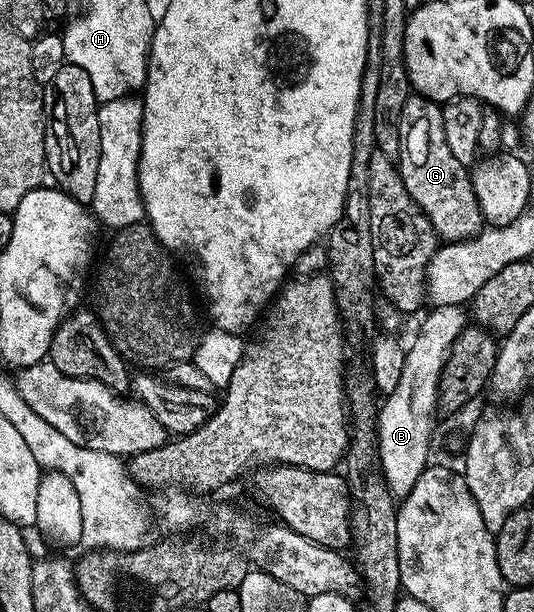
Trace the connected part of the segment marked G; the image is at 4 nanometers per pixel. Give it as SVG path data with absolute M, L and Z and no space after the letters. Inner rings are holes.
M411 95L401 116L401 156L399 168L407 195L425 212L431 227L442 242L465 241L480 233L486 224L479 199L473 190L470 170L447 147L443 132L442 106L420 95Z

